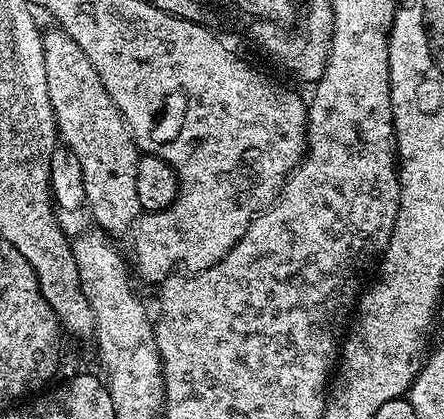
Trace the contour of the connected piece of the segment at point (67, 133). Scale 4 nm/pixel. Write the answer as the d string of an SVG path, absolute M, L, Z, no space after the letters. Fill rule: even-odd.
M60 28L46 30L42 36L44 44L44 72L48 72L48 100L54 109L54 117L58 124L58 137L70 147L76 156L82 173L81 193L86 193L86 202L90 205L90 214L97 225L111 236L133 231L135 222L143 213L140 199L136 197L136 164L140 157L132 132L124 120L124 116L112 104L112 96L108 96L108 88L100 84L100 75L92 68L92 60L84 56L84 48L68 36Z

